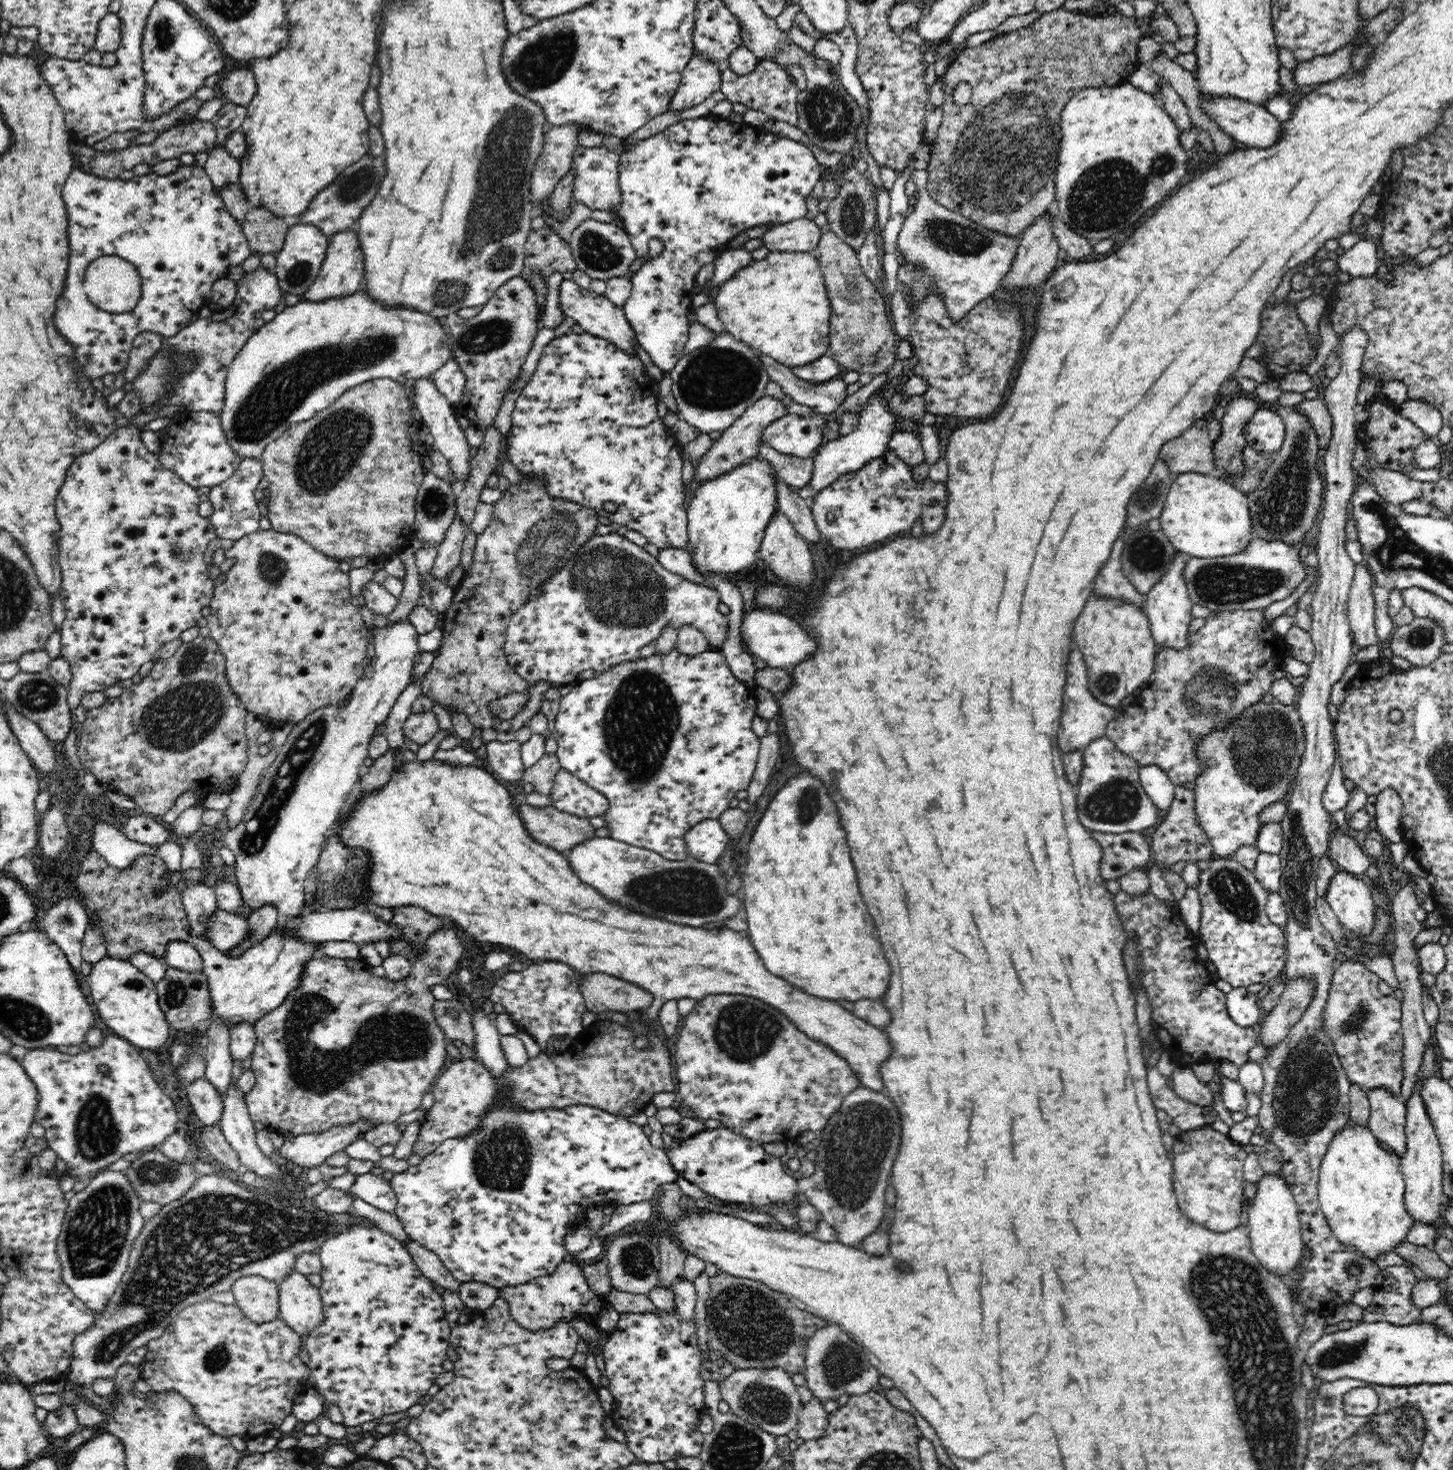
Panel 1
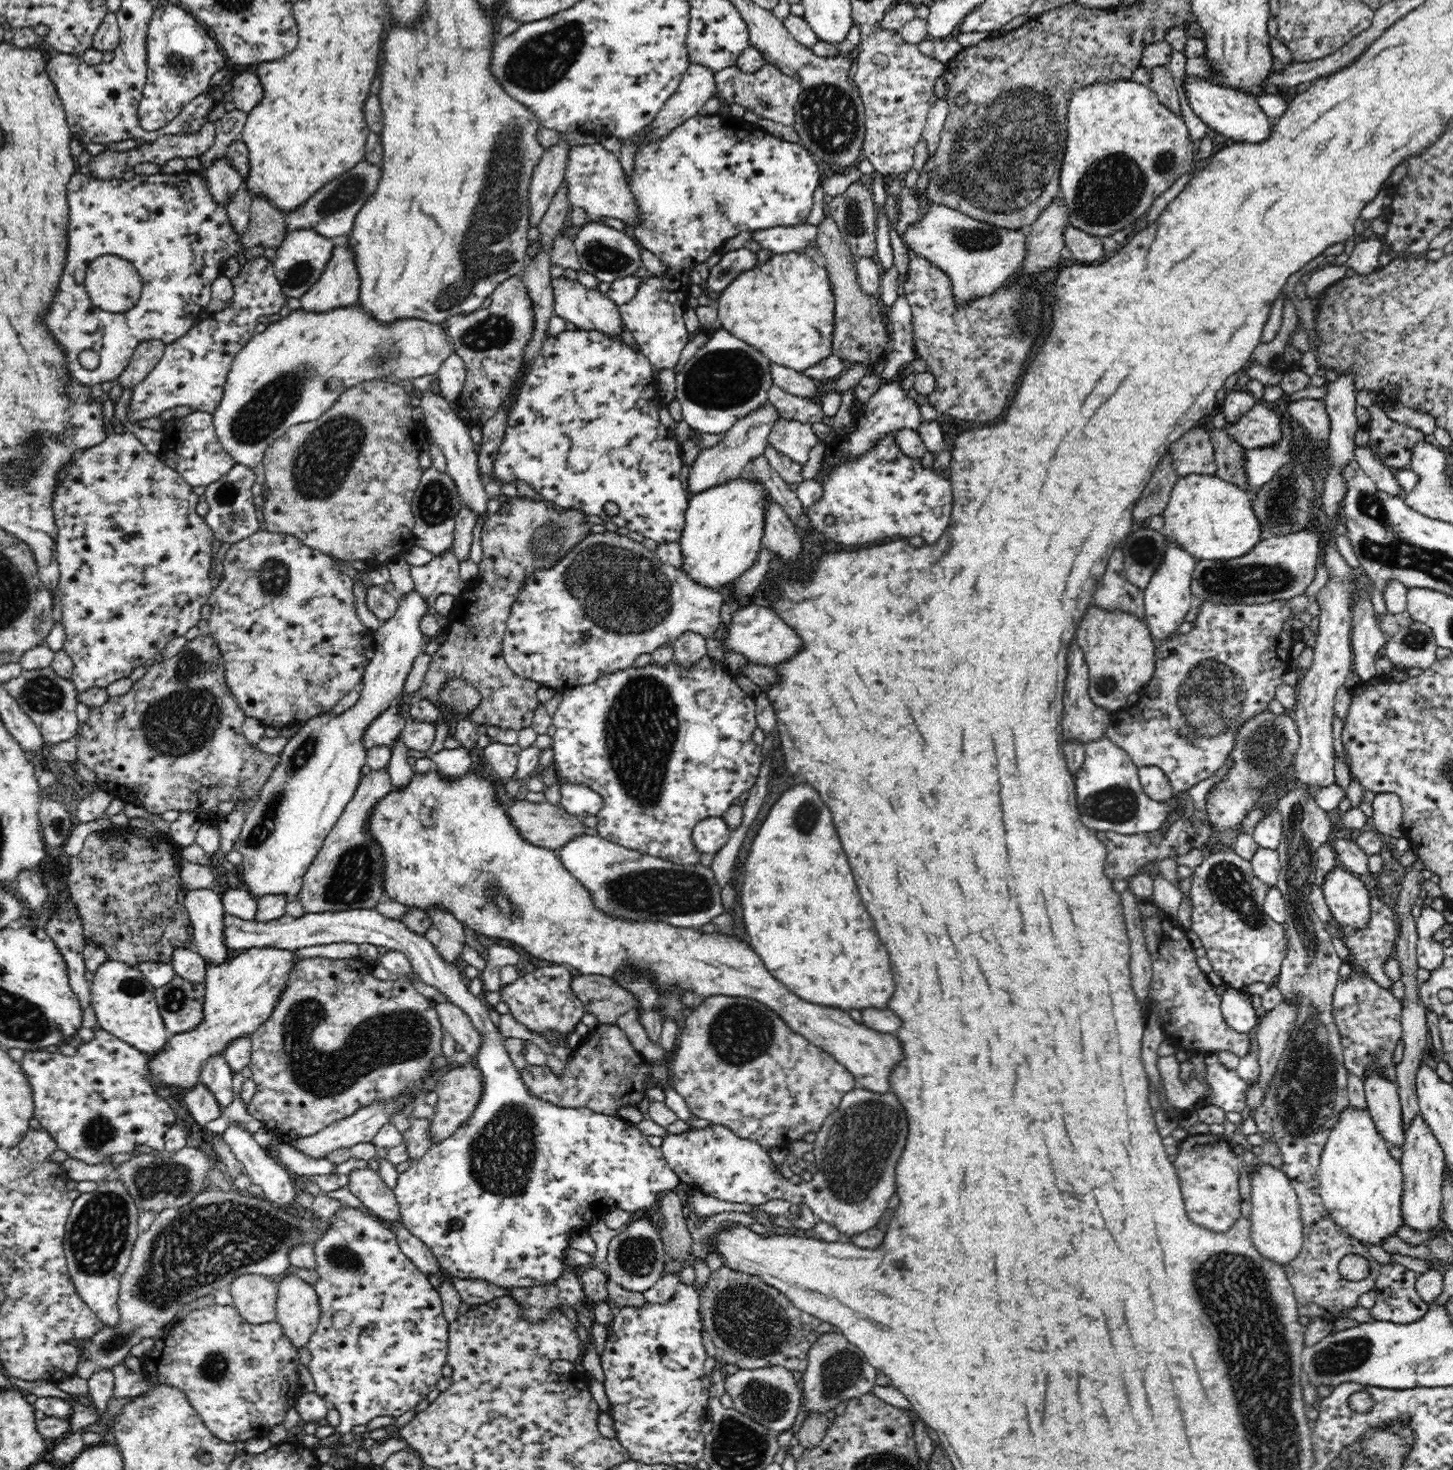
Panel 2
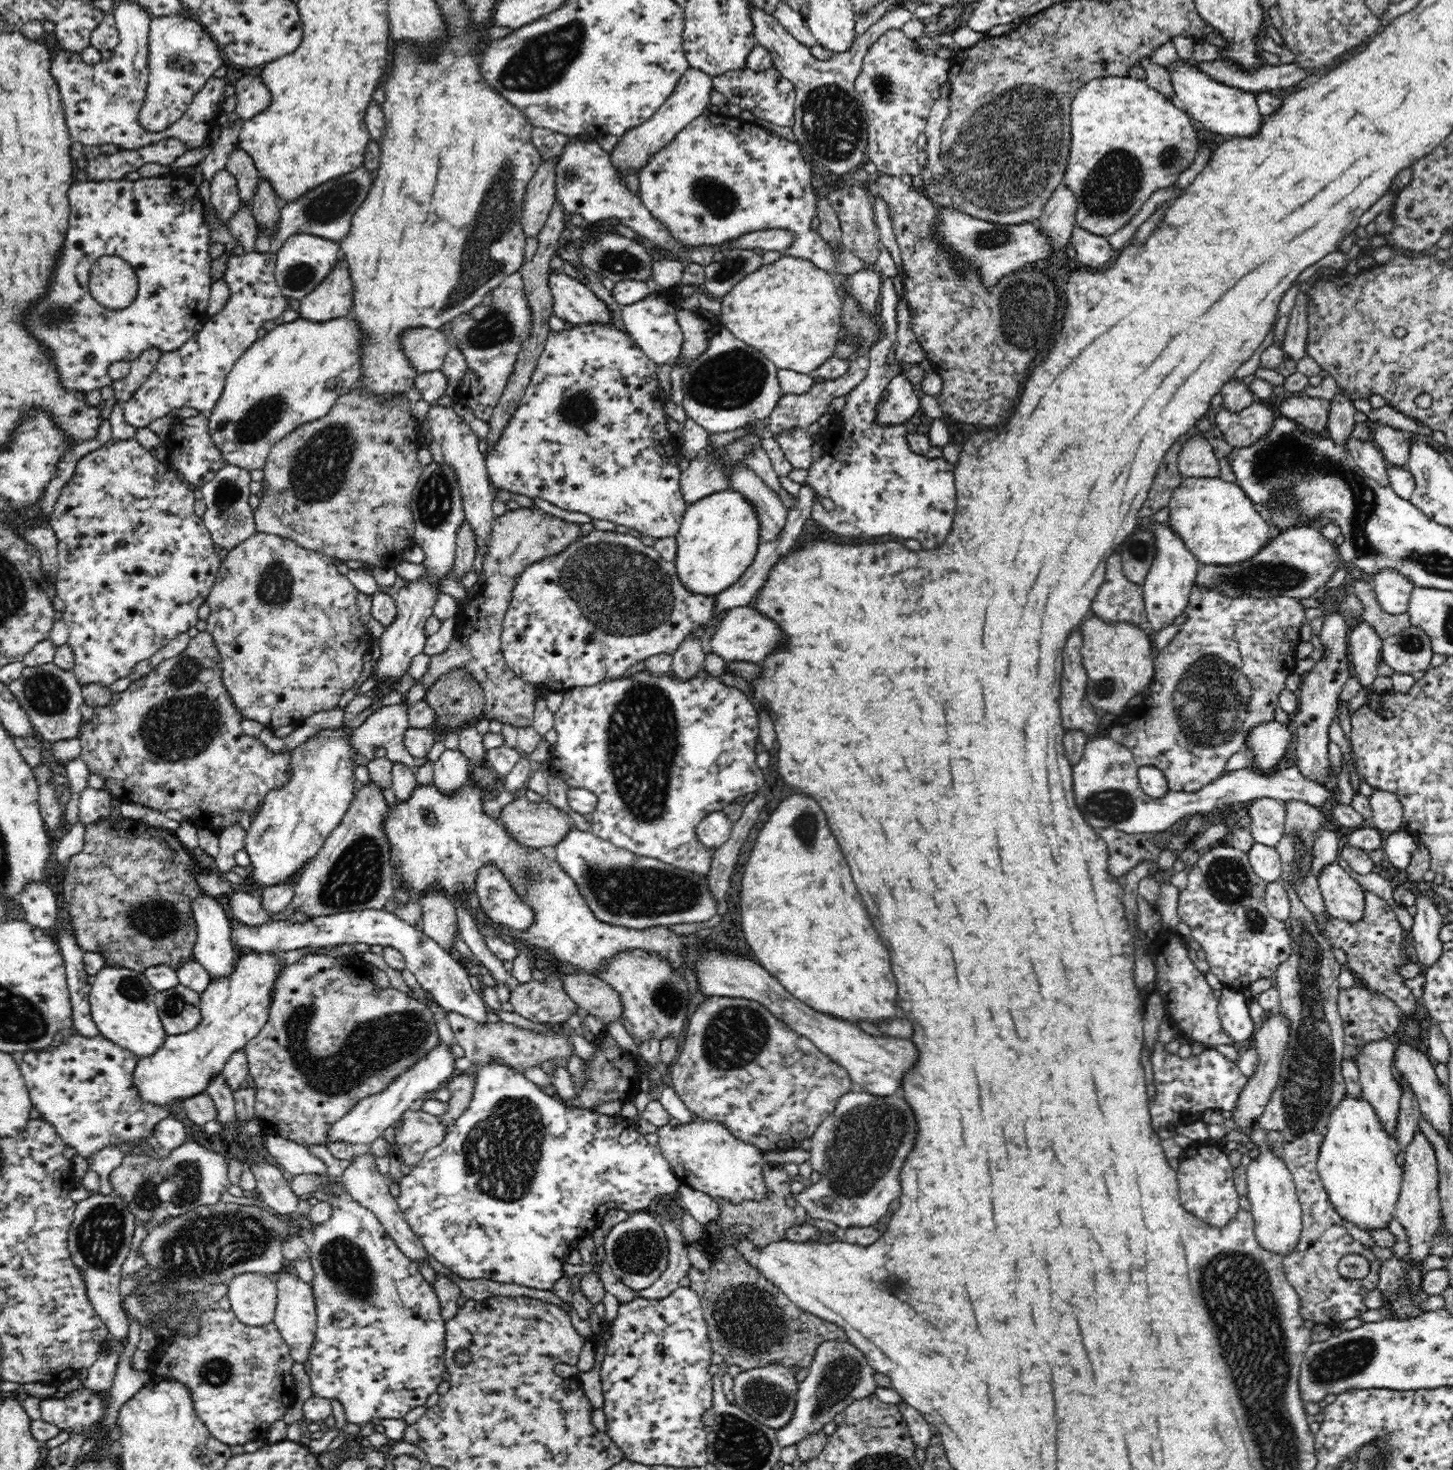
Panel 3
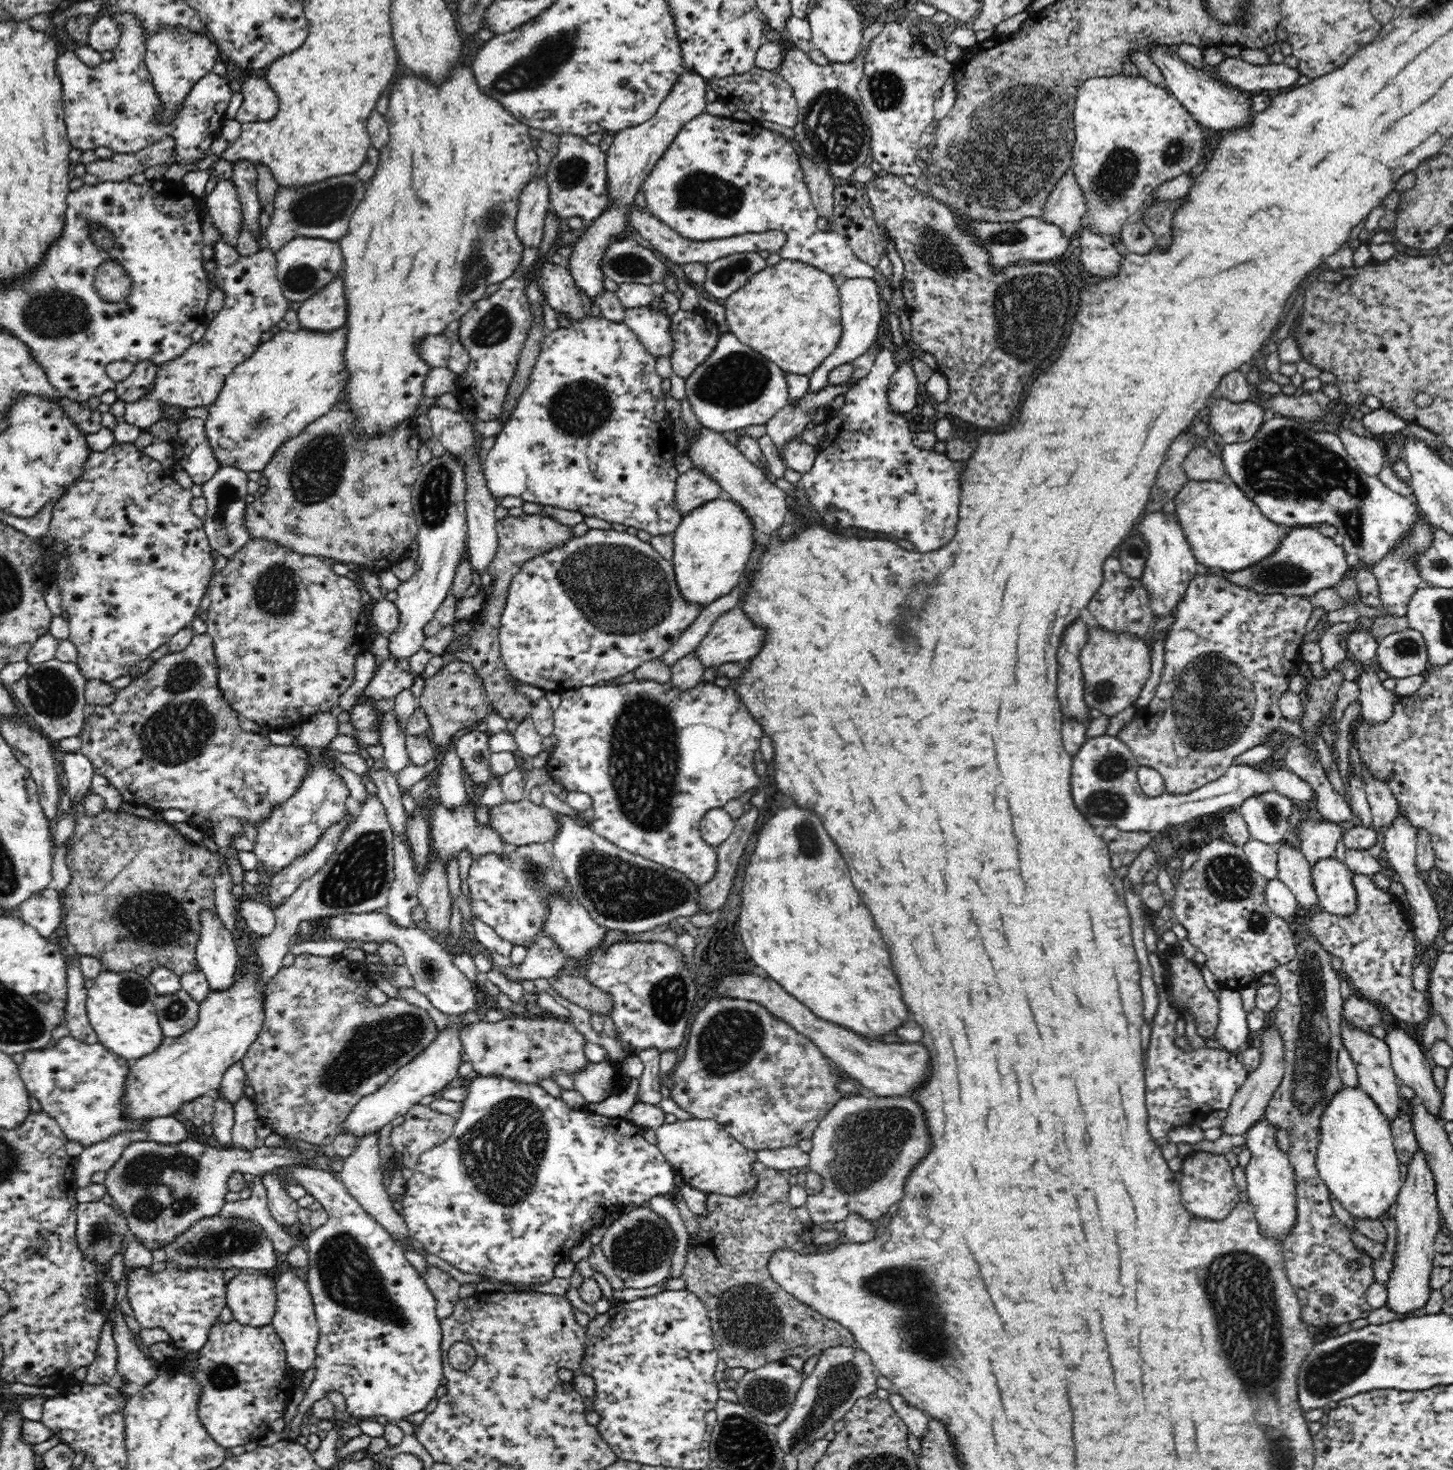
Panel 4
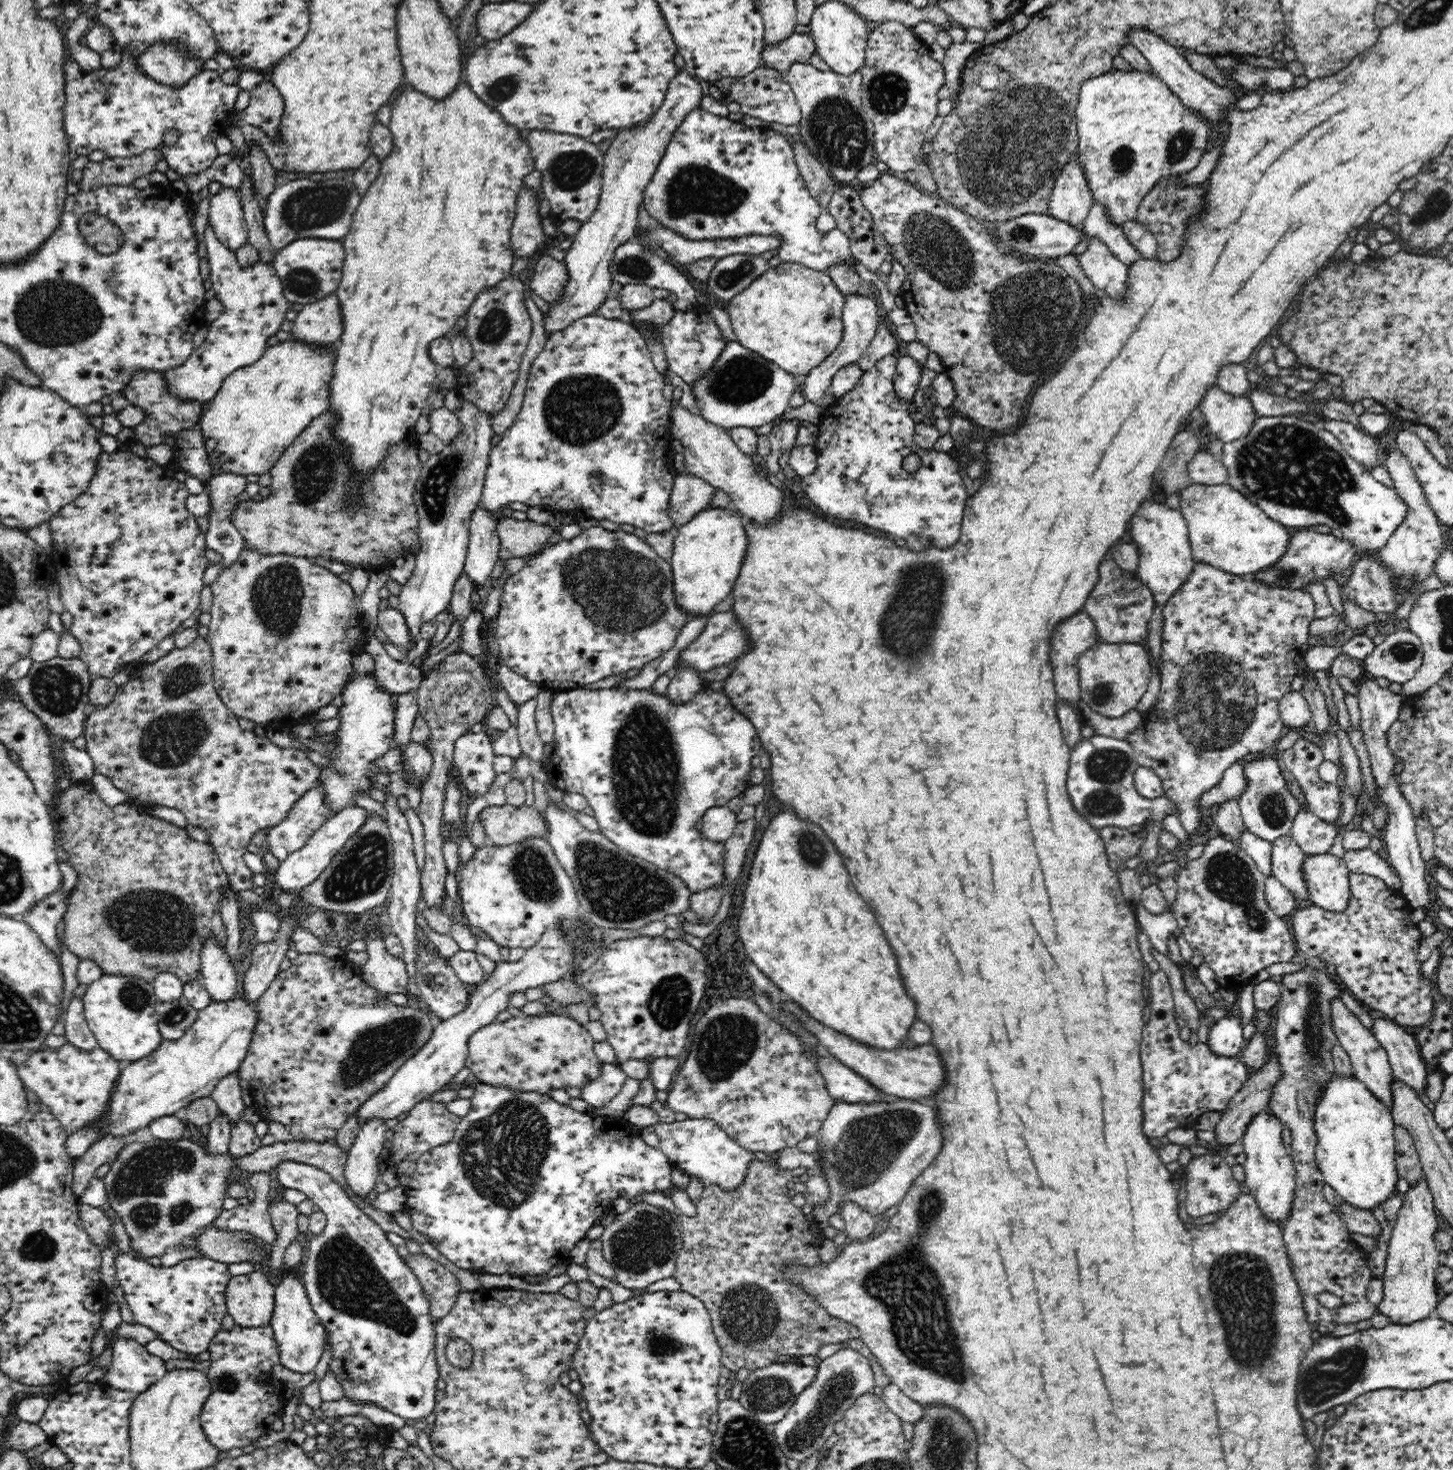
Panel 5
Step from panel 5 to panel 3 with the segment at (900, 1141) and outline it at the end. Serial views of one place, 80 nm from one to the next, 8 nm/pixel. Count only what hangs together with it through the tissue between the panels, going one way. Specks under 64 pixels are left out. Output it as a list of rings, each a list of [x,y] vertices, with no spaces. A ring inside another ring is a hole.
[[[847,1092],[838,1099],[836,1108],[818,1125],[812,1136],[810,1165],[821,1174],[821,1180],[805,1188],[798,1196],[798,1203],[814,1220],[834,1222],[842,1232],[849,1226],[870,1226],[876,1224],[890,1204],[901,1196],[900,1172],[910,1158],[918,1134],[917,1120],[913,1108],[903,1095],[876,1096],[870,1093]]]

